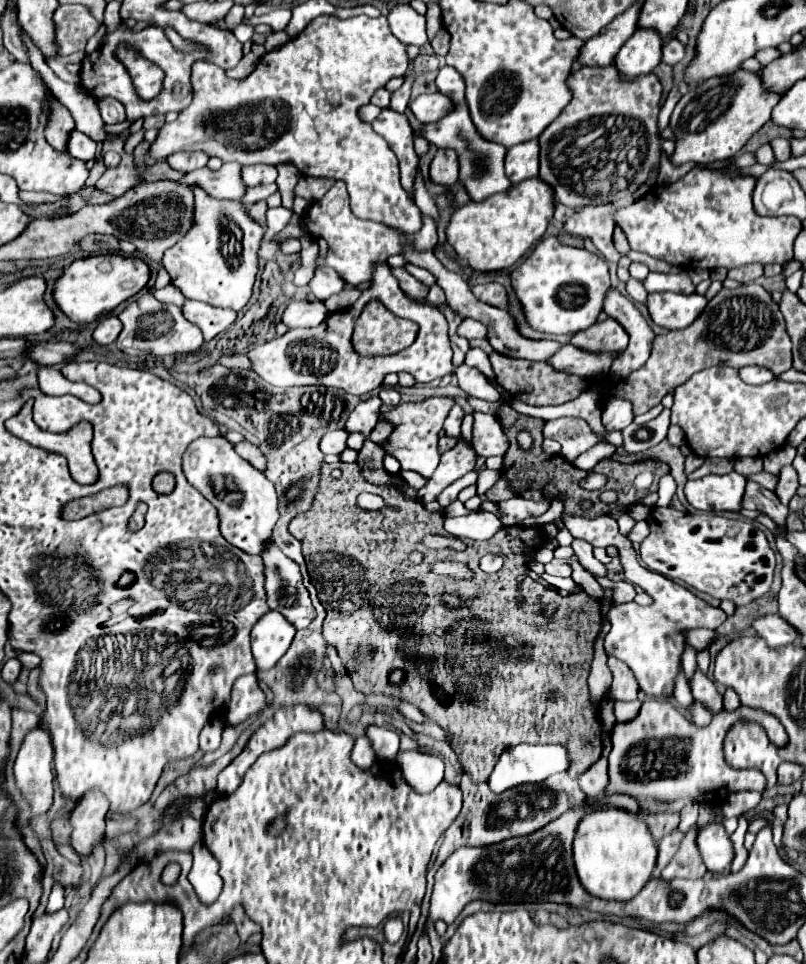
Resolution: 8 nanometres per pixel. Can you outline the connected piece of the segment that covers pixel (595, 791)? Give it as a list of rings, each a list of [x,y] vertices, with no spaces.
[[[600,757],[600,760],[590,768],[586,770],[584,774],[578,776],[578,784],[580,788],[591,798],[596,798],[602,794],[602,790],[606,788],[608,784],[608,761],[605,757]]]

